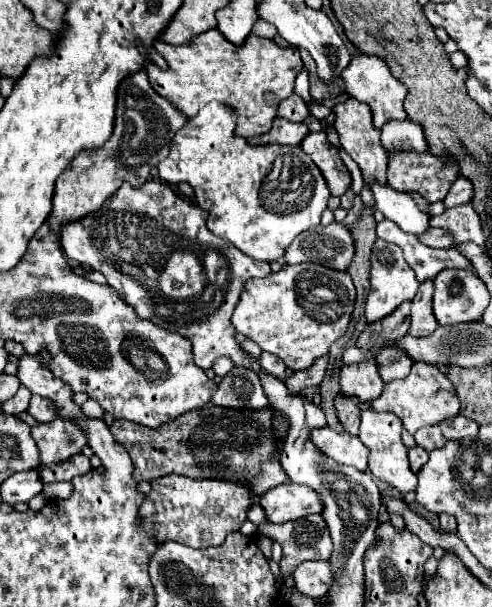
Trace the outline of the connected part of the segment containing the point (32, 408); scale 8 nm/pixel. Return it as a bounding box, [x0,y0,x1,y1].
[27,395,59,423]

